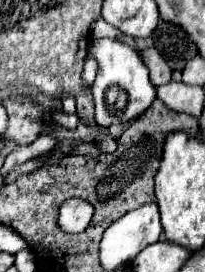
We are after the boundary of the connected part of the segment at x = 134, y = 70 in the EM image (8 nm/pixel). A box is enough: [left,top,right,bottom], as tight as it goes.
[87,37,155,127]

